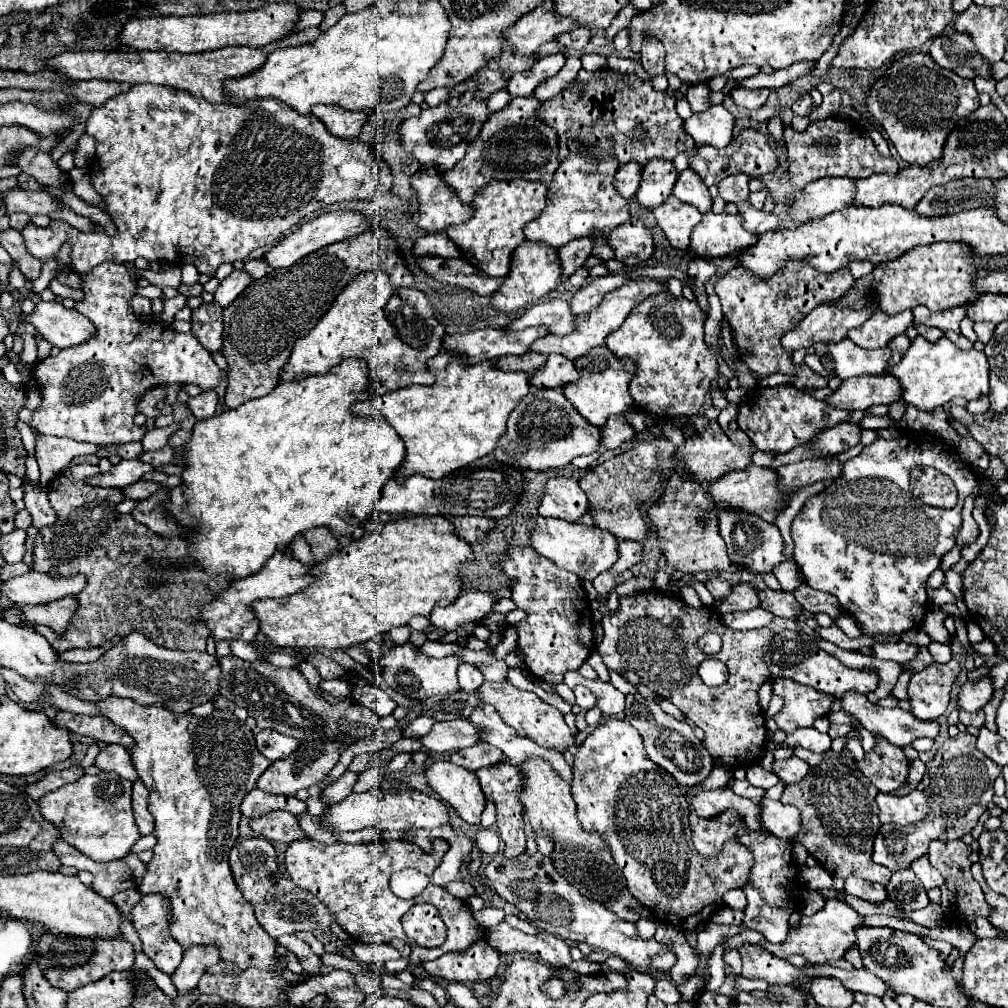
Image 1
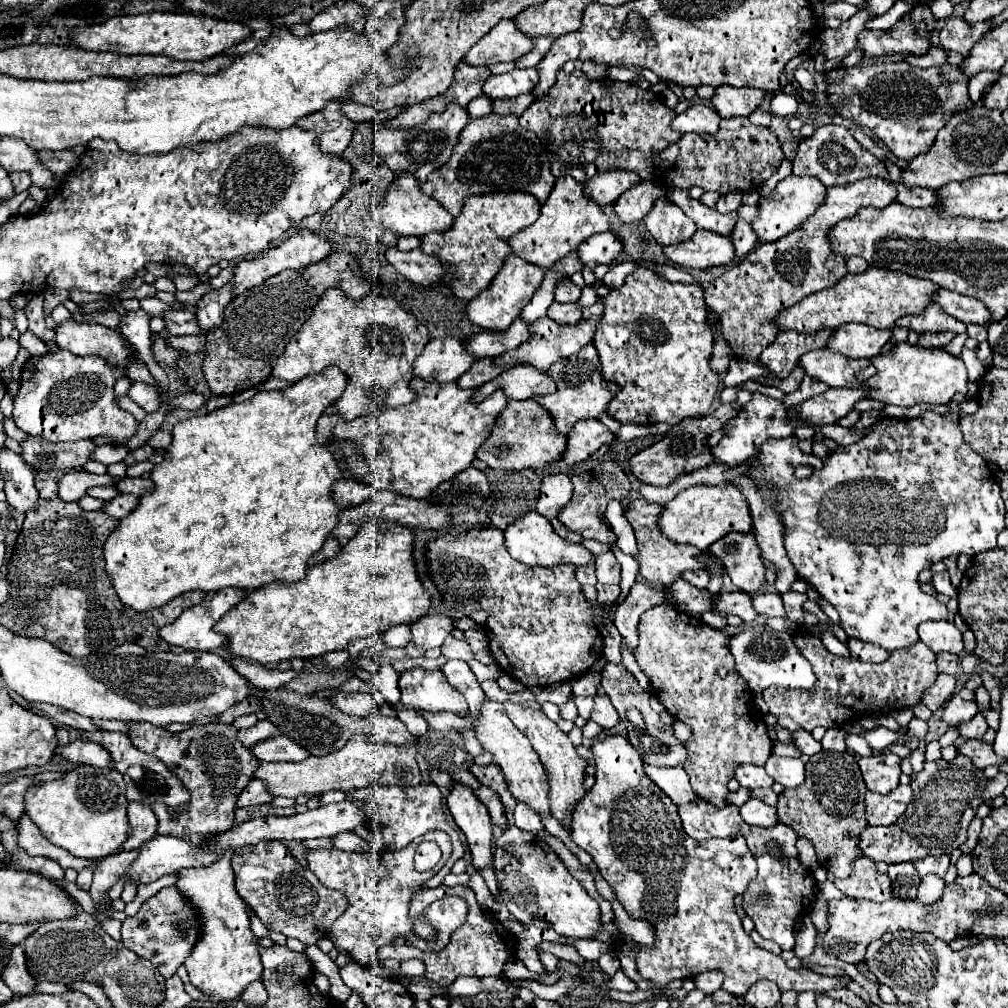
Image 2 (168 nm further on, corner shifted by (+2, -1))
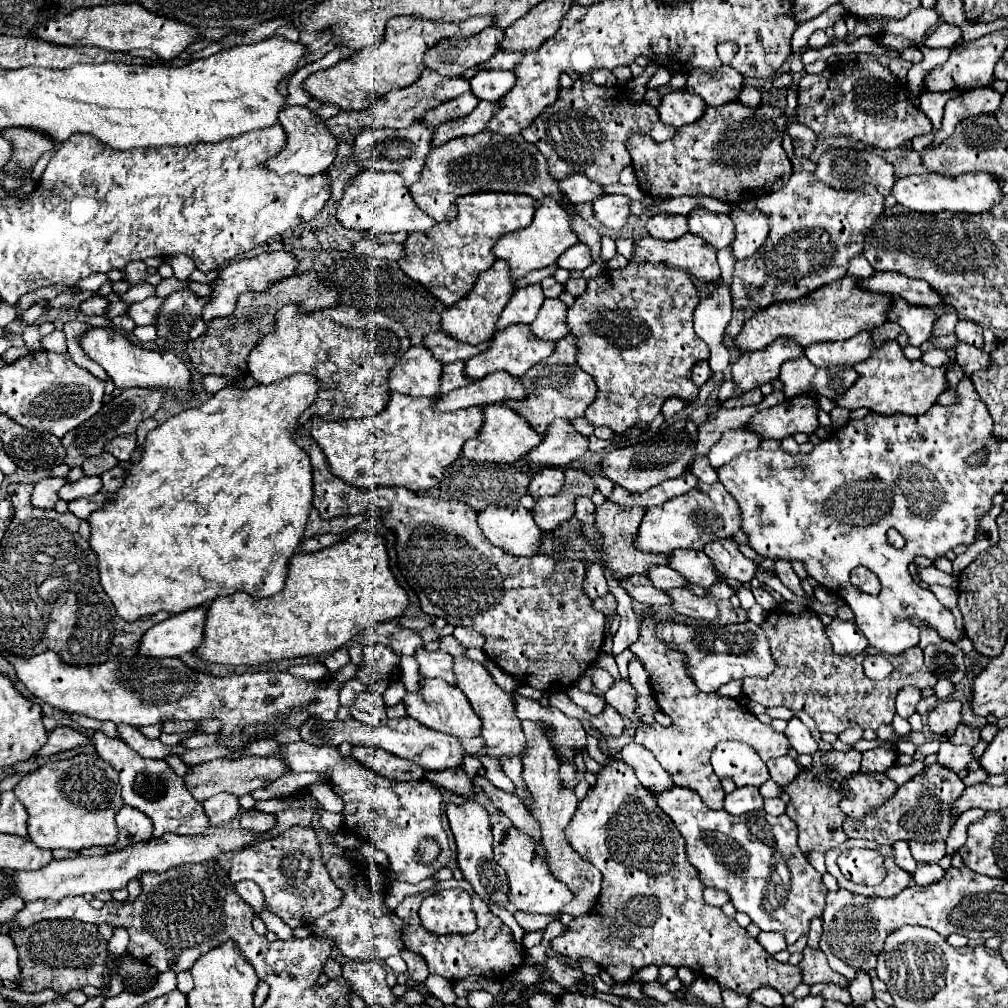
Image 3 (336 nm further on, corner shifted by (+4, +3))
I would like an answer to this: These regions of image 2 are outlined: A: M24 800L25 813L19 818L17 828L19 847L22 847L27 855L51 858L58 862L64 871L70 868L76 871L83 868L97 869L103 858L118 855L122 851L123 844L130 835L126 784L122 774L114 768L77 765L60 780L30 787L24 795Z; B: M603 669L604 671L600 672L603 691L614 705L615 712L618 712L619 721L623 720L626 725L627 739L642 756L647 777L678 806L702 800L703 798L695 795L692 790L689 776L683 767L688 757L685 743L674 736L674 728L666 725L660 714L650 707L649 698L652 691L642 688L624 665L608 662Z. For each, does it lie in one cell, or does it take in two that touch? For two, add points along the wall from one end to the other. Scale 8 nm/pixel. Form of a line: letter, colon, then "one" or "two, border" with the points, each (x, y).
A: two, border (24, 814), (52, 843), (78, 857), (98, 861)
B: two, border (645, 763), (653, 764), (656, 767), (682, 767)

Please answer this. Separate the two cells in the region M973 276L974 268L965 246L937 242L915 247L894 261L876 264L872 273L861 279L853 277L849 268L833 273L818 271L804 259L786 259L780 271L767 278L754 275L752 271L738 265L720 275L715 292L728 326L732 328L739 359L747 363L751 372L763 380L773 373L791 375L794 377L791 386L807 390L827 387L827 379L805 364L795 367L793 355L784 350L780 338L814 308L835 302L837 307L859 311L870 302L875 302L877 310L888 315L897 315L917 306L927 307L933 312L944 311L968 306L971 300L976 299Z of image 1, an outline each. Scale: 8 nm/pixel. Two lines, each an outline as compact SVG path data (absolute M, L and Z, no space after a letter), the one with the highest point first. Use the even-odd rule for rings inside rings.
M937 242L915 247L894 261L876 264L872 273L864 278L856 279L852 288L841 299L835 300L837 307L859 311L870 302L875 302L877 310L884 314L897 315L915 309L917 306L927 307L937 312L959 306L968 306L976 299L972 278L974 268L969 260L965 246L957 243Z
M792 258L786 259L780 271L767 278L738 265L720 275L715 292L728 326L732 328L739 359L747 363L751 372L763 380L773 373L791 375L794 377L791 386L807 390L827 387L827 379L805 364L795 367L793 355L781 346L781 335L793 329L819 305L841 299L855 281L849 268L824 273L812 268L808 260Z

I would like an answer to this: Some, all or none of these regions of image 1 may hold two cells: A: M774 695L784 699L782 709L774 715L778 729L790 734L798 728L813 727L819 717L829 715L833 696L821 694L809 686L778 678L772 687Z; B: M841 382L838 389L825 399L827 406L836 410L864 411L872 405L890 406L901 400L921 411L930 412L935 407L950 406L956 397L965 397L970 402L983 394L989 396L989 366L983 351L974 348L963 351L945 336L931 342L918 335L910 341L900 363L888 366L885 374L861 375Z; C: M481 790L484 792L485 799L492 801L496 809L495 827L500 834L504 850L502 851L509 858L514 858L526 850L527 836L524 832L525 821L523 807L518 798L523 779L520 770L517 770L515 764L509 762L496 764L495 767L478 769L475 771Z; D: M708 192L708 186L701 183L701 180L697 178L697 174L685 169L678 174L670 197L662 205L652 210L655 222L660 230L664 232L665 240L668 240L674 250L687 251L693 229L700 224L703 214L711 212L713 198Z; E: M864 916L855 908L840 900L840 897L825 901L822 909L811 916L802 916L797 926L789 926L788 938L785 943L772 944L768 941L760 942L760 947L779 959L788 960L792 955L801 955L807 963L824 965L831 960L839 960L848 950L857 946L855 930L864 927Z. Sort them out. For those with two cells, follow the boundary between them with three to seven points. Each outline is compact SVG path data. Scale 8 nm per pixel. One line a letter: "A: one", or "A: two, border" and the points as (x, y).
A: one
B: two, border (885, 374), (890, 374), (899, 384), (899, 397), (901, 399)
C: one
D: two, border (671, 194), (683, 202), (692, 204), (702, 214)
E: one

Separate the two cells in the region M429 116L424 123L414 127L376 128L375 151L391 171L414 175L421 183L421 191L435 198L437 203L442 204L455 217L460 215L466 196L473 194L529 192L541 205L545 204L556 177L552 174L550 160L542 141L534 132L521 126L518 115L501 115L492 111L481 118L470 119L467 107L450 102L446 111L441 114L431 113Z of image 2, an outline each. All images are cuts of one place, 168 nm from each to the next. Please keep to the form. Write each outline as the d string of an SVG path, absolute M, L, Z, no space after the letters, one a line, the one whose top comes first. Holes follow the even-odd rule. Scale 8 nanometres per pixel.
M454 102L447 104L446 111L441 114L431 113L429 116L424 123L414 127L391 129L382 126L376 128L375 133L375 151L387 167L398 174L414 175L419 183L426 182L430 173L434 173L450 159L452 151L459 143L460 132L471 120L467 107Z
M492 111L468 121L450 159L428 175L426 182L421 183L421 191L457 217L466 196L473 194L529 192L543 205L555 181L547 151L538 136L521 126L518 115L501 115Z

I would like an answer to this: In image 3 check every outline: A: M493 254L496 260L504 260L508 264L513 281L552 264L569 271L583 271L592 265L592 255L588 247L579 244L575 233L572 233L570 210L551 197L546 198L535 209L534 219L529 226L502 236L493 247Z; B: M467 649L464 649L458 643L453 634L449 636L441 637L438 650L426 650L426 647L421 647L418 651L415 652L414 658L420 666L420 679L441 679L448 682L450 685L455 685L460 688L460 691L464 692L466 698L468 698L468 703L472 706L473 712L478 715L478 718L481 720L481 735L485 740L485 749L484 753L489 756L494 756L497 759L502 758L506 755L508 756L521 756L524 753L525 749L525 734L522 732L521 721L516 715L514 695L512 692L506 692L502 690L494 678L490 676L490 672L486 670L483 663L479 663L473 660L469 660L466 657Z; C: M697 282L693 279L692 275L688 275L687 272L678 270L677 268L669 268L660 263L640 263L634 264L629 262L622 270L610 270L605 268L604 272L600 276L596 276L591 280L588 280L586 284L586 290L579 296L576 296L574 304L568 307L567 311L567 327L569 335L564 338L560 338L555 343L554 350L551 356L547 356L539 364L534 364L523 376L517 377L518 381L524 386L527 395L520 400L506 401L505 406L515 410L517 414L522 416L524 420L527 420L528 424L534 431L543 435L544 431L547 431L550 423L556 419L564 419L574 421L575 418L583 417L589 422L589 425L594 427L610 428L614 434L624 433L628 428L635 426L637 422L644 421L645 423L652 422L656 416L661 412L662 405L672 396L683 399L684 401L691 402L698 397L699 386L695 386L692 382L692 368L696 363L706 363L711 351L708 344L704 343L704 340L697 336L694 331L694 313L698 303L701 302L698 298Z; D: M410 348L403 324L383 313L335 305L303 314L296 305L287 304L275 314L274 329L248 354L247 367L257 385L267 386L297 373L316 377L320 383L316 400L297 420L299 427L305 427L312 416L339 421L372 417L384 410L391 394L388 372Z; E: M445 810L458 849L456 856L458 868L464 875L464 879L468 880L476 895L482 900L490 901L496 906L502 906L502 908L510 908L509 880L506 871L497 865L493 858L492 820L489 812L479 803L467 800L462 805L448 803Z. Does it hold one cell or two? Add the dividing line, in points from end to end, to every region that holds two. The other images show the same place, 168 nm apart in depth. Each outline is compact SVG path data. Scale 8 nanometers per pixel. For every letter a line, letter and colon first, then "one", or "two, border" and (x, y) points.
A: two, border (577, 243), (574, 243), (555, 263)
B: two, border (438, 649), (445, 651), (452, 657), (452, 671), (455, 675), (455, 684)
C: two, border (569, 335), (577, 348), (578, 366), (592, 378), (596, 386), (594, 398), (583, 417)
D: one
E: one

